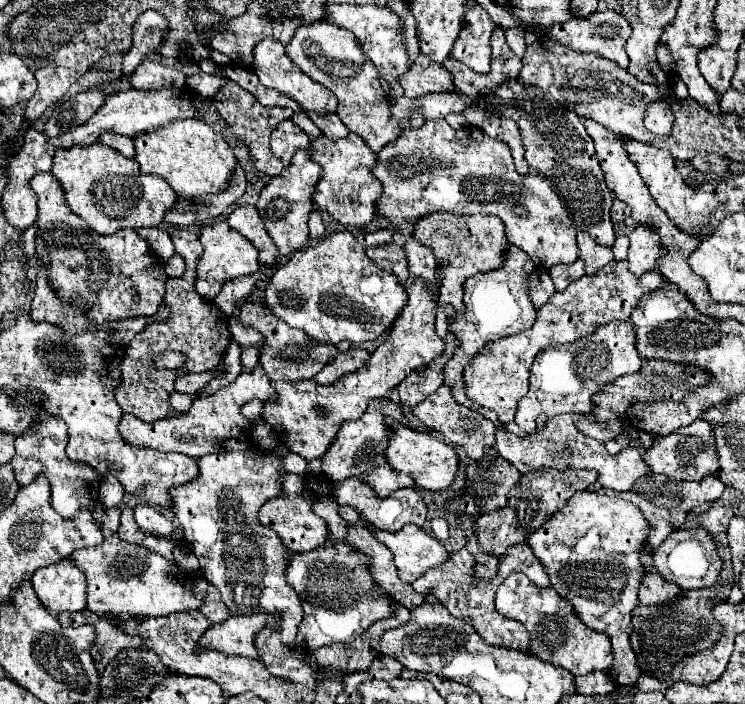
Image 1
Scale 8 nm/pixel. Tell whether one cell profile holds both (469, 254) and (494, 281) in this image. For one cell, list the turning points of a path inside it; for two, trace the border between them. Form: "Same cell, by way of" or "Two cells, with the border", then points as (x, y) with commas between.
Two cells, with the border (456, 311), (464, 312), (462, 301), (464, 283), (470, 277), (478, 275), (478, 273), (494, 271), (495, 268), (502, 267), (506, 249), (510, 244)

